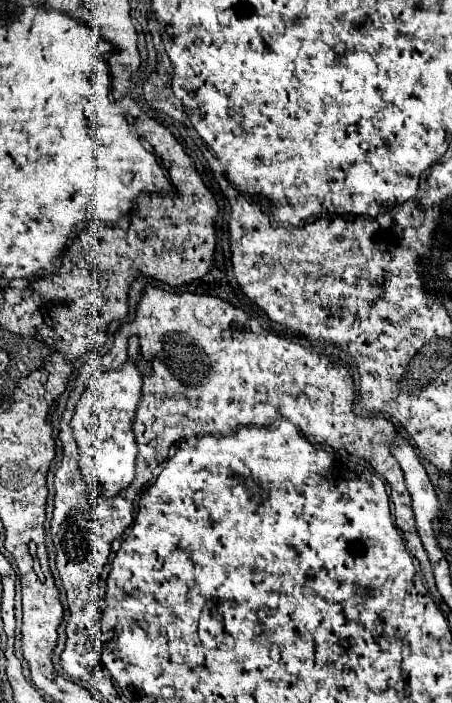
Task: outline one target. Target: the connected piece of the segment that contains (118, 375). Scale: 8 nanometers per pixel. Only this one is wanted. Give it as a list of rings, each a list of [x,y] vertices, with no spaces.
[[[127,361],[119,369],[107,369],[101,375],[93,375],[87,383],[85,393],[75,405],[71,417],[73,439],[79,449],[79,469],[83,481],[89,487],[91,499],[115,497],[135,479],[135,457],[137,443],[133,433],[133,421],[137,403],[141,399],[141,373],[133,361]]]

